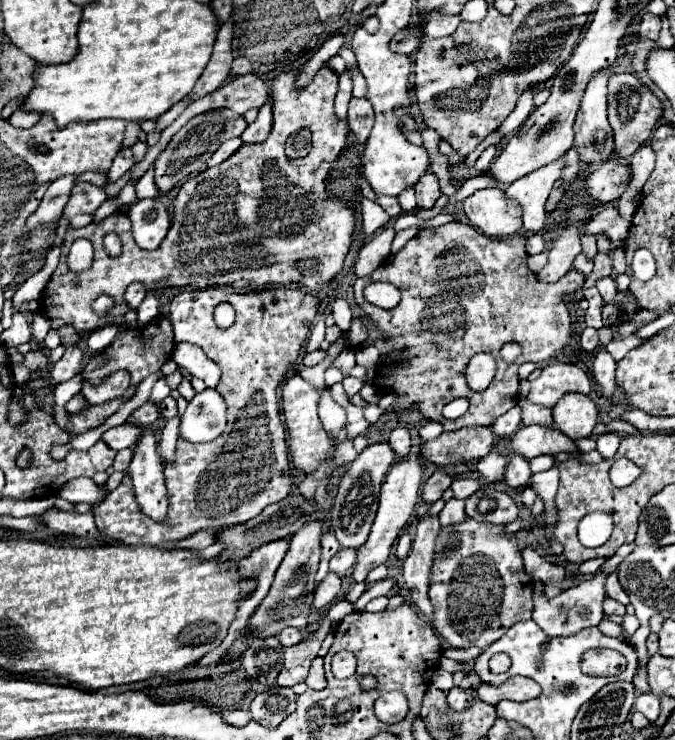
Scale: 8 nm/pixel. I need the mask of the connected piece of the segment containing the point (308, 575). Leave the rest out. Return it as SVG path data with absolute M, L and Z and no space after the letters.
M315 520L315 522L305 524L291 536L289 552L285 554L285 558L275 574L271 590L269 590L267 598L263 598L259 608L253 612L253 616L249 618L249 624L247 624L247 630L255 630L259 638L277 636L287 626L295 626L295 628L307 626L307 616L311 610L311 594L313 594L313 586L315 586L313 576L317 572L319 556L321 556L321 546L319 546L321 526L323 526L323 520Z

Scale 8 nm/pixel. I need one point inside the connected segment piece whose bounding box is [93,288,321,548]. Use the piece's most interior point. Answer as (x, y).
(228, 481)

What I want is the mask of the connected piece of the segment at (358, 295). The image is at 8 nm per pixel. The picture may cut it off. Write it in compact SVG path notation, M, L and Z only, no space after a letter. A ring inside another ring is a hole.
M449 222L439 228L427 228L421 230L415 238L411 238L397 254L395 258L385 260L373 274L359 278L355 282L355 302L365 308L365 314L371 316L371 320L391 338L391 346L413 346L417 356L411 360L411 364L401 362L389 362L385 366L383 380L377 380L377 388L383 392L395 392L401 406L411 406L411 402L419 404L419 412L425 420L441 422L445 430L459 430L463 426L483 424L489 426L497 416L505 414L517 404L517 392L519 392L519 376L517 368L523 362L547 362L553 352L565 348L571 342L571 318L567 312L567 306L563 302L563 296L569 292L575 292L583 286L585 276L581 272L569 270L557 284L545 284L537 280L537 276L527 268L527 252L525 252L525 238L515 234L507 236L507 240L489 238L481 232L477 232L469 224L461 222ZM369 282L391 282L401 290L401 302L393 310L381 310L373 304L369 304L363 296L363 288ZM507 342L517 342L523 352L515 364L507 364L499 358L499 350ZM475 352L489 352L497 358L497 378L491 382L491 386L485 392L473 392L467 388L465 382L465 368ZM455 398L467 398L469 410L457 418L447 420L441 416L441 410L445 404L449 404Z

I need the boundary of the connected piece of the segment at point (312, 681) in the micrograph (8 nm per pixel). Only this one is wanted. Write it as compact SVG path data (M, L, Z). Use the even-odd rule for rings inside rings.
M315 658L315 660L313 660L305 684L307 684L311 690L323 690L323 688L327 688L323 658Z

